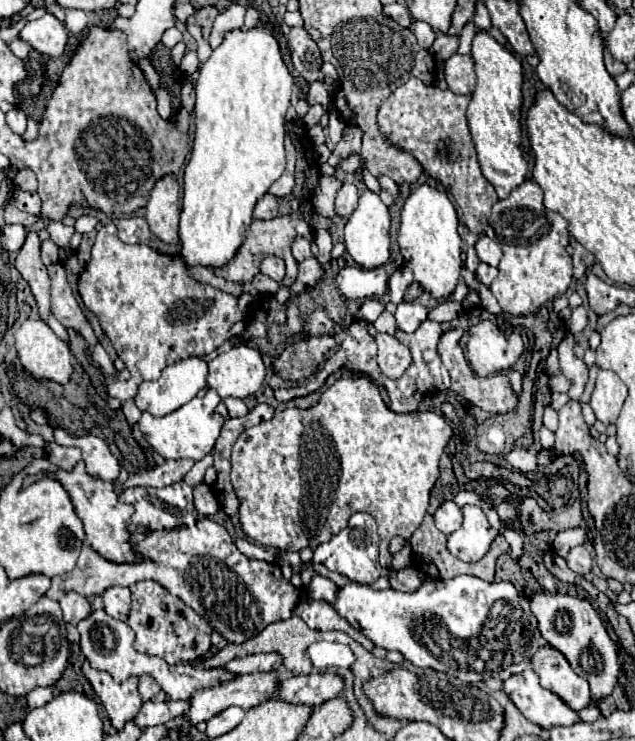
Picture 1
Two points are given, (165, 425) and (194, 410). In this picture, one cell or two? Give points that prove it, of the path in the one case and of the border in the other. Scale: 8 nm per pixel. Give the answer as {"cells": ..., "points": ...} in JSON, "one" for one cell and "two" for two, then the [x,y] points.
{"cells":"one","points":[[168,422]]}

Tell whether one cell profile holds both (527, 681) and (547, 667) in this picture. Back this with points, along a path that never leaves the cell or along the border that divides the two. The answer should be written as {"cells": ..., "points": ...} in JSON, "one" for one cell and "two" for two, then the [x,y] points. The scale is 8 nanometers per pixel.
{"cells":"two","points":[[531,667],[538,674],[539,683],[542,688],[546,688],[546,690],[556,694],[558,698],[561,698],[570,708],[573,708],[578,713]]}

